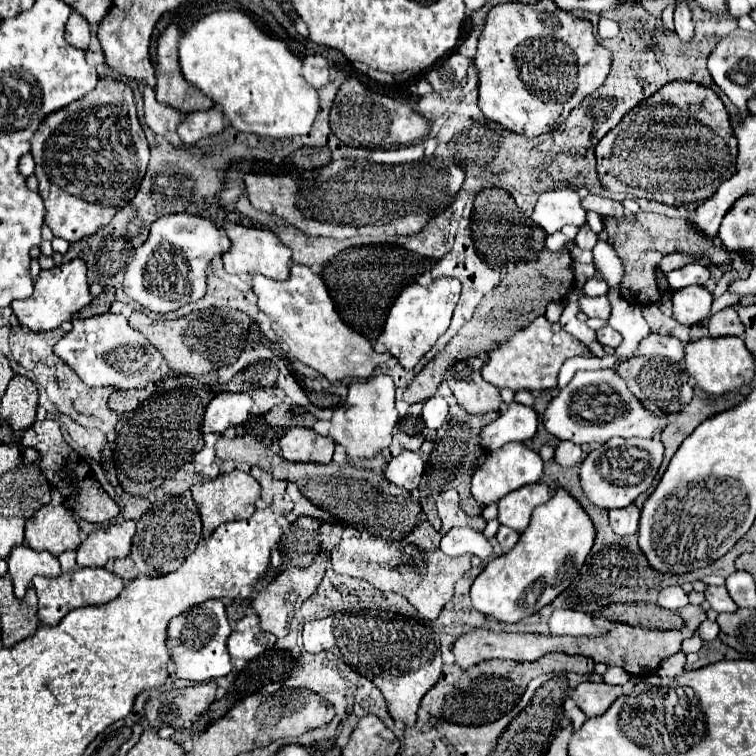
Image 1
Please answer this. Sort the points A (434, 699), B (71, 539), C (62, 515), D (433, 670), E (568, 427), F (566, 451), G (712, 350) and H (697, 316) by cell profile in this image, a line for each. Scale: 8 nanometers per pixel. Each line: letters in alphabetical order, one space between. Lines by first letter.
A
B C
D
E
F
G
H

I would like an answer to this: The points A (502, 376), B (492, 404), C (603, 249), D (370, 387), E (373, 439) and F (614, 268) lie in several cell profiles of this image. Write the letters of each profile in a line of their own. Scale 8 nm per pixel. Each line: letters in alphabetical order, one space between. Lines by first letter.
A
B
C F
D E

